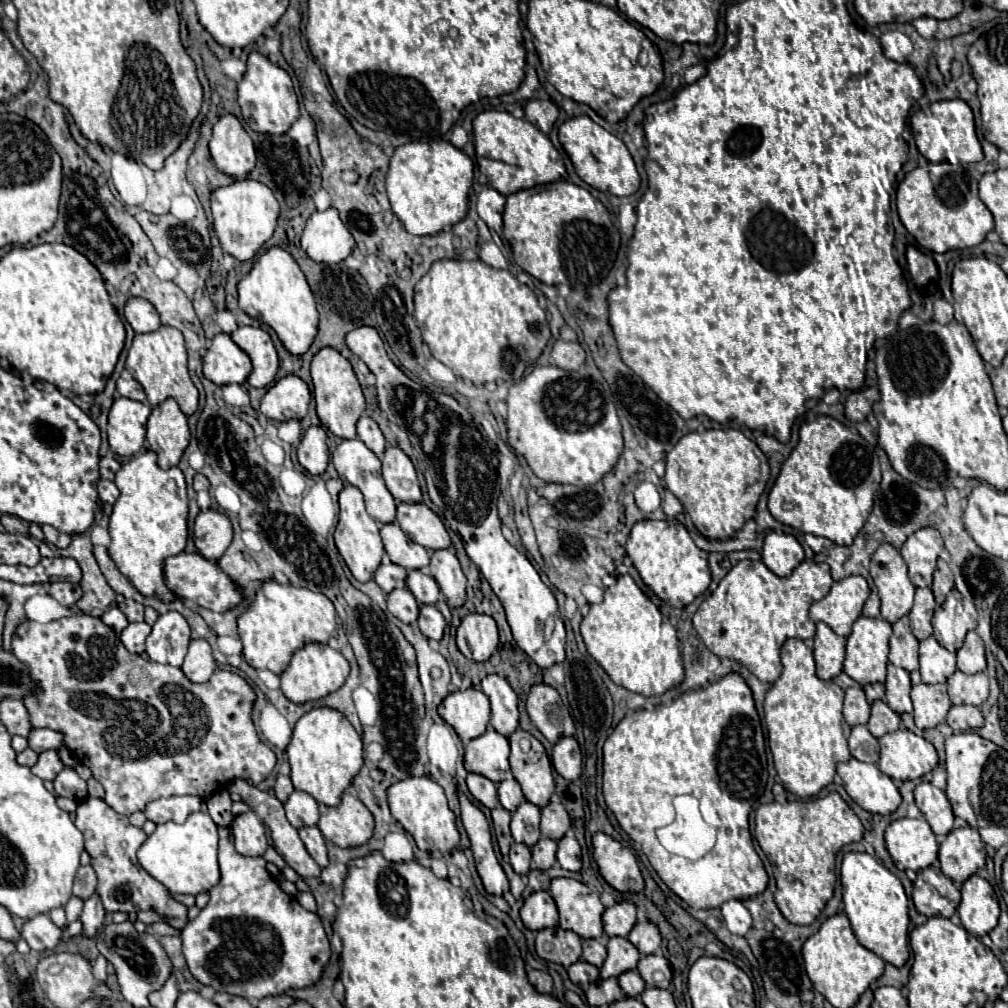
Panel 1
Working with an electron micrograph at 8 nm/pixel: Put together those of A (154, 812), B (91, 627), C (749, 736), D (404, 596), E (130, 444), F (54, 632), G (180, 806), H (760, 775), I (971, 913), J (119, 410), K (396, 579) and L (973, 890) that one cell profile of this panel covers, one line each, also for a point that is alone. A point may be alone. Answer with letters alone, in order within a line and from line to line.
A G
B F
C H
D
E J
I L
K

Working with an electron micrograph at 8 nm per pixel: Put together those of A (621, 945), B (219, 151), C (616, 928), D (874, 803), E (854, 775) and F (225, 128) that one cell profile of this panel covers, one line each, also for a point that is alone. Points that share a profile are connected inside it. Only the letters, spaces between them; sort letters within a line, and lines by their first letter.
A
B F
C
D E

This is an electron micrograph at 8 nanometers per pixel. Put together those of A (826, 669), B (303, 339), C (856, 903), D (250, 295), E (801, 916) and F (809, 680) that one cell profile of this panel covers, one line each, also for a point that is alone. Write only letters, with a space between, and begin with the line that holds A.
A
B D
C
E
F

